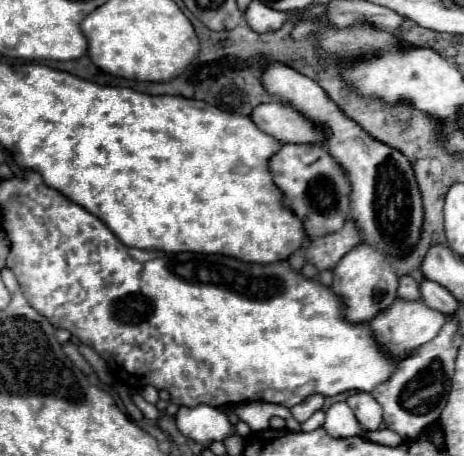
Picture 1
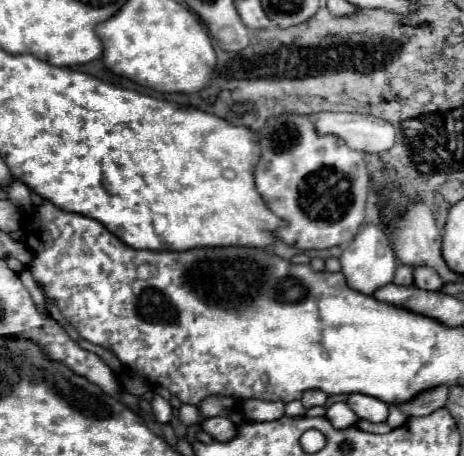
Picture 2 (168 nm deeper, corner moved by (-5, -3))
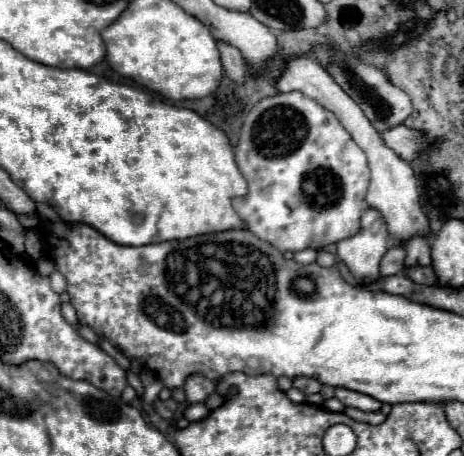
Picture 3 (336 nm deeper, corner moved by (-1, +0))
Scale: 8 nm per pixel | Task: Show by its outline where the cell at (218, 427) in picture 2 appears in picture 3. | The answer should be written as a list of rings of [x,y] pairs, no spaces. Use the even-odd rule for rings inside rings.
[[[201,403],[199,405],[189,405],[185,409],[185,417],[189,421],[203,421],[207,415],[209,415],[209,409],[205,405],[201,405]]]

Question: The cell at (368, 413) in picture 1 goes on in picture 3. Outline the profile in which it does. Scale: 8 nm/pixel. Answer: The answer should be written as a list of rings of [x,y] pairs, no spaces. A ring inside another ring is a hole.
[[[339,387],[339,389],[335,389],[335,395],[345,407],[355,407],[361,411],[379,411],[381,409],[381,403],[377,399],[363,395],[363,393],[357,393],[357,391],[349,391],[349,389]]]

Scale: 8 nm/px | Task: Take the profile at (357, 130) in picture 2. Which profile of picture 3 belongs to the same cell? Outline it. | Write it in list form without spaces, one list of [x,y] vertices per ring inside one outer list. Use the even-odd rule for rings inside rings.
[[[397,125],[381,133],[381,139],[389,149],[393,149],[399,157],[411,161],[425,149],[425,137],[419,131],[411,131],[405,125]]]

